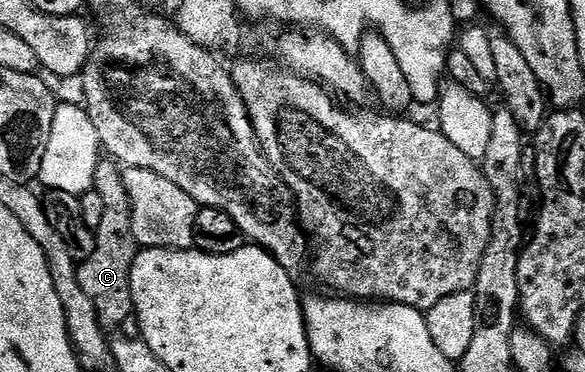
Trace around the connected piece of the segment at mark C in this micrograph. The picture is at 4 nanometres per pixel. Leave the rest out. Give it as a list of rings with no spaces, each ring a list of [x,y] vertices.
[[[111,158],[101,159],[98,170],[94,170],[92,191],[102,198],[104,213],[100,225],[94,229],[96,245],[90,258],[79,261],[76,273],[82,290],[86,290],[94,310],[98,310],[98,322],[105,330],[120,330],[122,322],[134,314],[130,274],[138,245],[132,237],[132,205],[128,203],[128,191],[124,185],[121,165]]]

